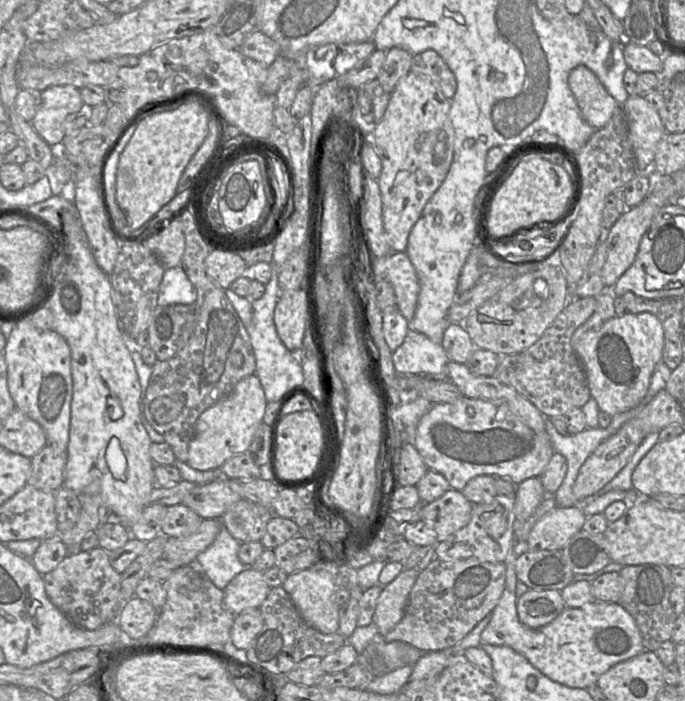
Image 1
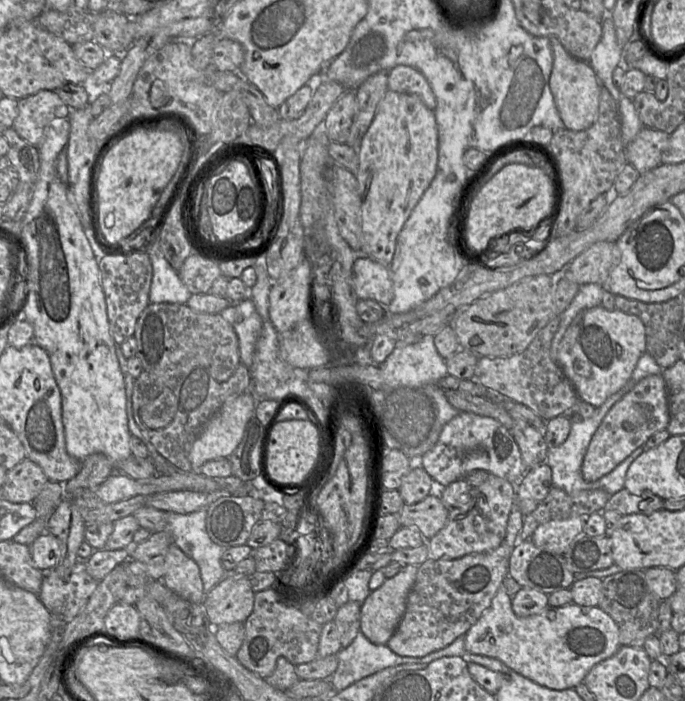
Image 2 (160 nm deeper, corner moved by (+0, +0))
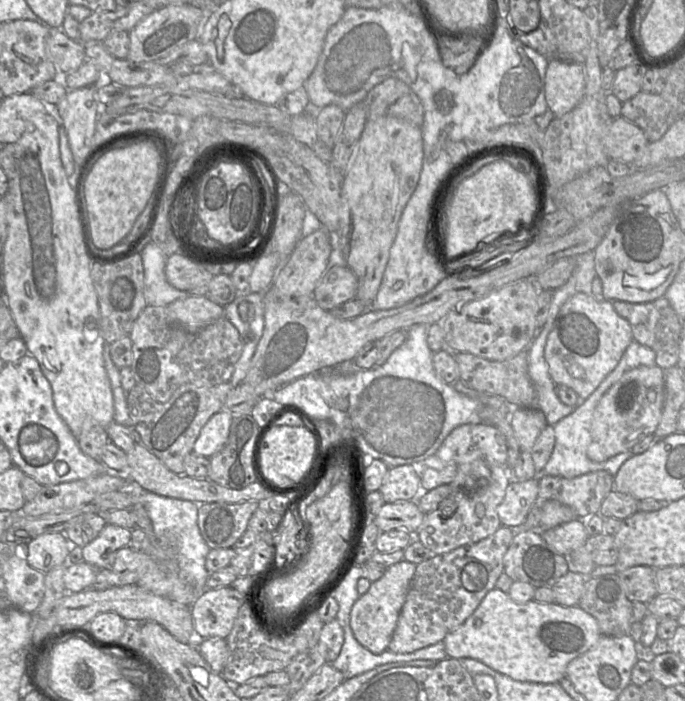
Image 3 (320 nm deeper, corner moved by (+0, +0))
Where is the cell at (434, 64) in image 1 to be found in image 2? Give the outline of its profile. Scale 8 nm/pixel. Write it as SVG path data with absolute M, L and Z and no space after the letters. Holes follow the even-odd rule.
M399 65L388 72L388 89L390 91L416 95L430 110L435 110L437 100L424 75L417 69Z

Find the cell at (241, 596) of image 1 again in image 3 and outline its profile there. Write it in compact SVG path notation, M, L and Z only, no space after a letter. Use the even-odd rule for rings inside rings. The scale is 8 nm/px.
M228 587L199 593L190 606L197 639L226 639L243 602L234 597Z

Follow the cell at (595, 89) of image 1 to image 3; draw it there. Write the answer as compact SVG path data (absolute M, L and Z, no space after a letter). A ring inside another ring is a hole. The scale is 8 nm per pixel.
M549 60L545 77L545 99L554 117L570 112L582 99L585 86L584 64Z

